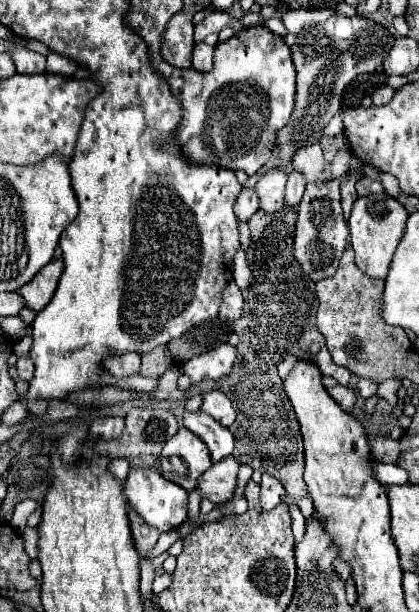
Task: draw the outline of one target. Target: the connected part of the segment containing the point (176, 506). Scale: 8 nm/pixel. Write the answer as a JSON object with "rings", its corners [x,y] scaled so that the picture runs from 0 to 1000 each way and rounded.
{"rings":[[[310,766],[305,783],[296,789],[296,809],[305,812],[320,835],[377,868],[406,868],[430,861],[444,851],[449,832],[449,802],[430,792],[391,783],[372,766]]]}

